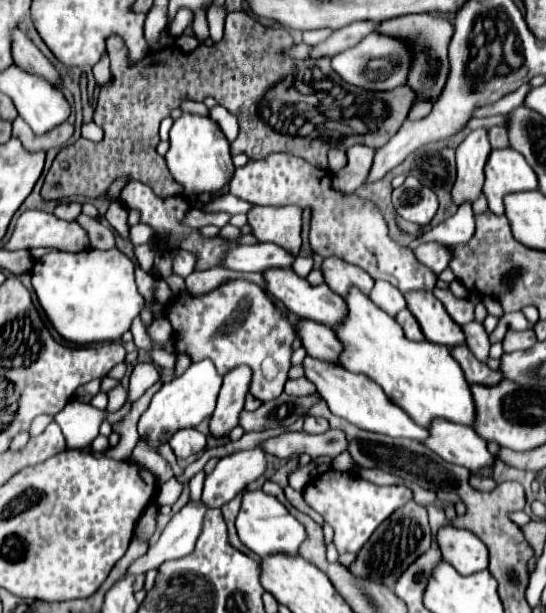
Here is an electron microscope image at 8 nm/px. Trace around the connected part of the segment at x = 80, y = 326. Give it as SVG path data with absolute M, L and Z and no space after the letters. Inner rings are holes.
M89 248L77 254L53 250L35 262L31 282L53 328L65 340L75 344L113 342L131 328L133 318L137 318L145 306L133 270L135 264L117 248L105 252Z

